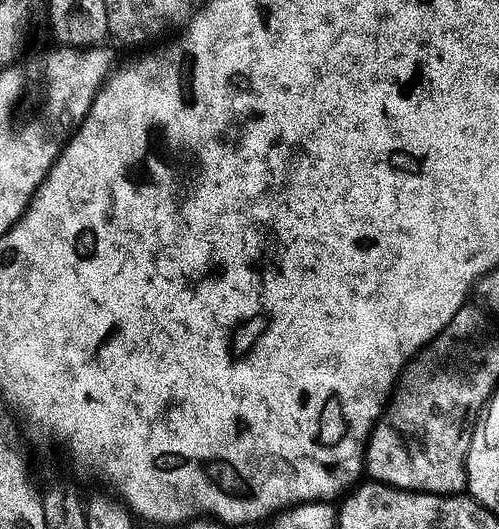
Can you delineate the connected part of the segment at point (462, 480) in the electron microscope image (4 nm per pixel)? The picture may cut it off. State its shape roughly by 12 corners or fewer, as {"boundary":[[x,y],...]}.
{"boundary":[[459,418],[424,421],[419,456],[393,458],[389,486],[468,489],[473,443]]}

